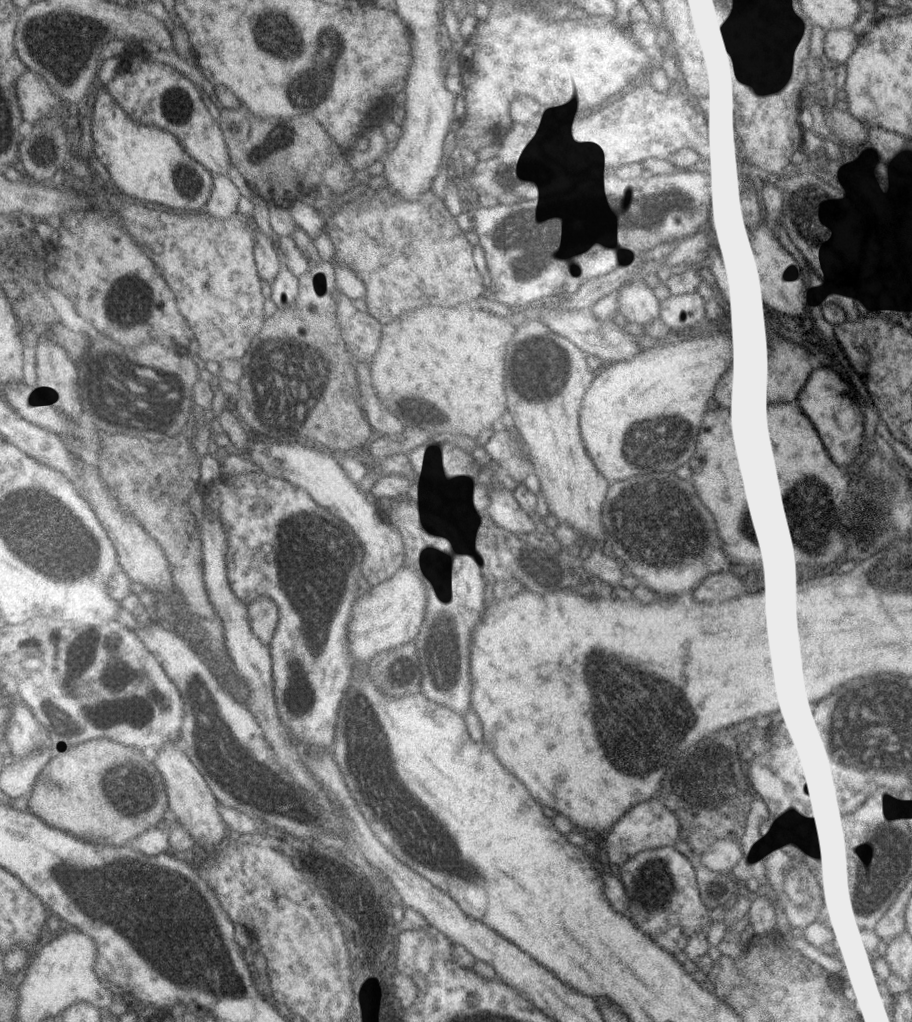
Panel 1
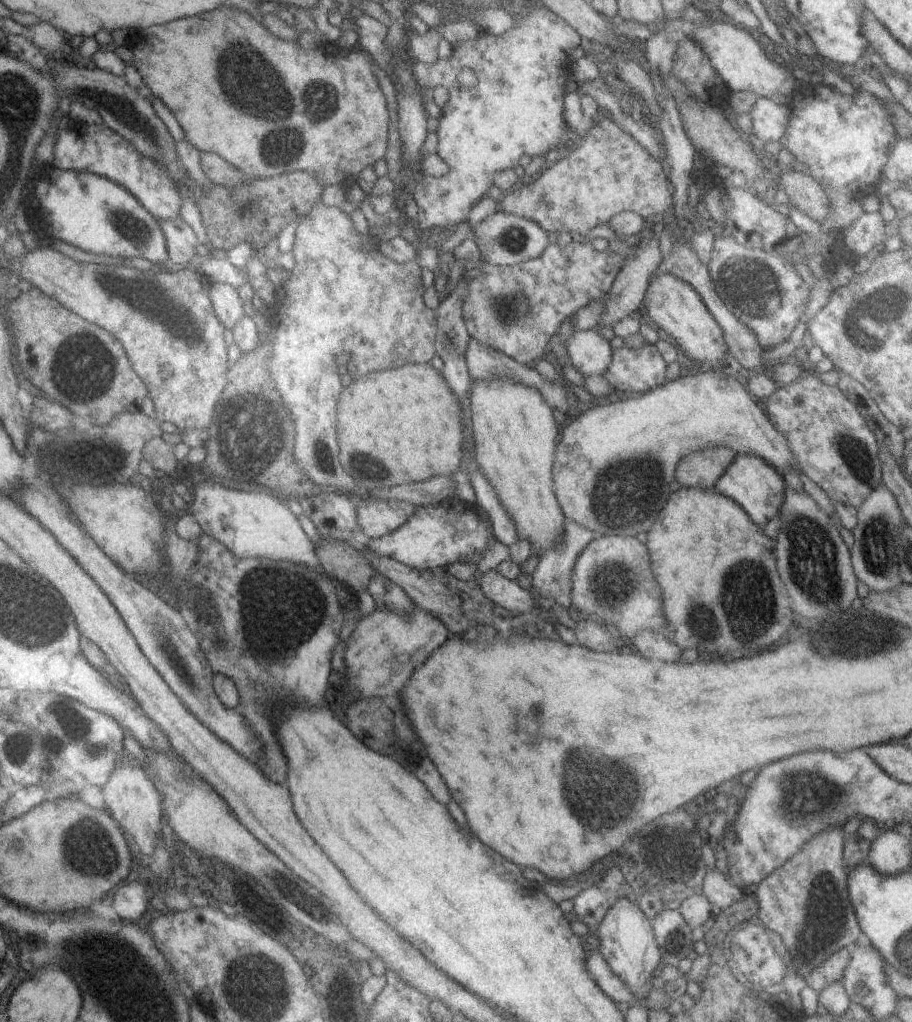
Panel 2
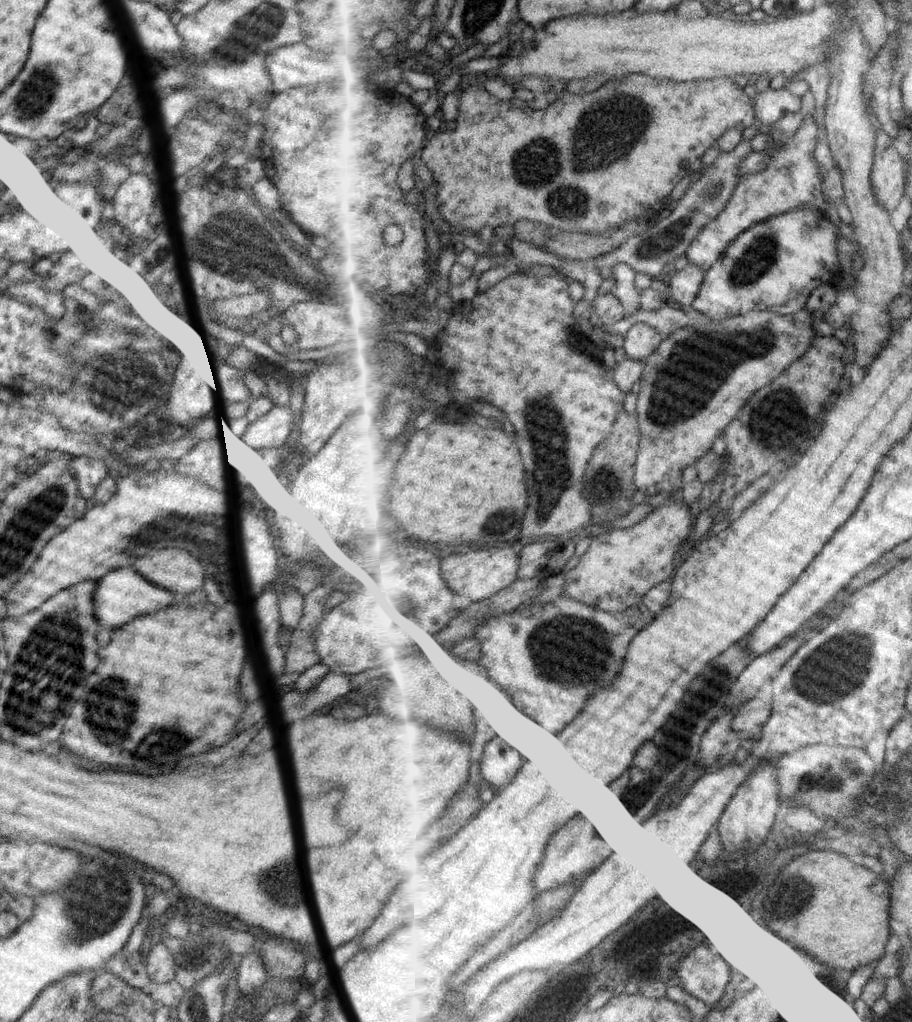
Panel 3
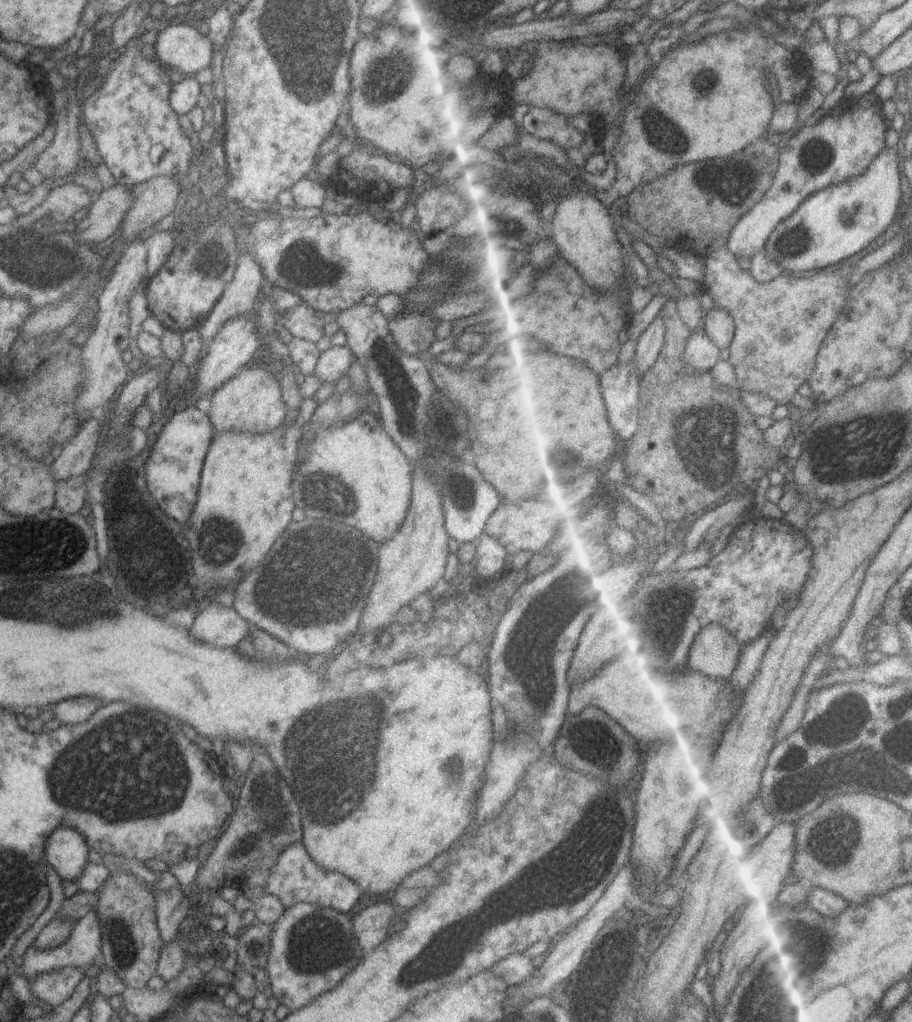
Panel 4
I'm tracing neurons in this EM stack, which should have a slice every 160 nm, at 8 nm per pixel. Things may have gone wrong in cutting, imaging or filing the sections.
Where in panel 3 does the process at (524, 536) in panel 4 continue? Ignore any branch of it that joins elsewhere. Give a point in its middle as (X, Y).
(477, 576)

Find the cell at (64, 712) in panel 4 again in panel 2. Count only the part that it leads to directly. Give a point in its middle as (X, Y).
(898, 762)

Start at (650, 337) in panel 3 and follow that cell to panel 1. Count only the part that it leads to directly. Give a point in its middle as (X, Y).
(266, 262)

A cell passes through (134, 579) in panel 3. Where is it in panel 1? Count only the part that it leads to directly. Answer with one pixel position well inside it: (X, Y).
(829, 404)

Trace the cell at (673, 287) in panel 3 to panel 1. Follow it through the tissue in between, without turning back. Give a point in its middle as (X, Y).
(224, 198)

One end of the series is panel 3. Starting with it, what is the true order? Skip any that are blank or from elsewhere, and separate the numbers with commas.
3, 2, 1, 4

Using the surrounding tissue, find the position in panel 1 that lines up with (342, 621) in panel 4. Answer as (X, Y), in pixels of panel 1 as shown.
(638, 575)

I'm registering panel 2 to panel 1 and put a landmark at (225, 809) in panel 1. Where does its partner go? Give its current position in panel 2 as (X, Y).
(189, 870)

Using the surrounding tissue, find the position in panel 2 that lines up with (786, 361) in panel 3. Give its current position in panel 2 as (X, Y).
(74, 310)

